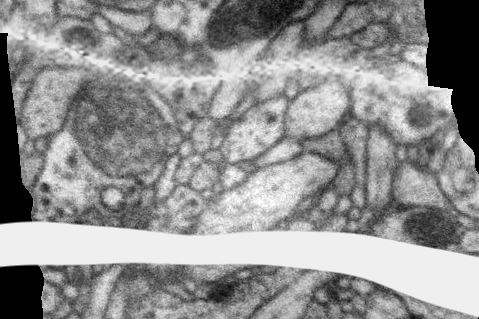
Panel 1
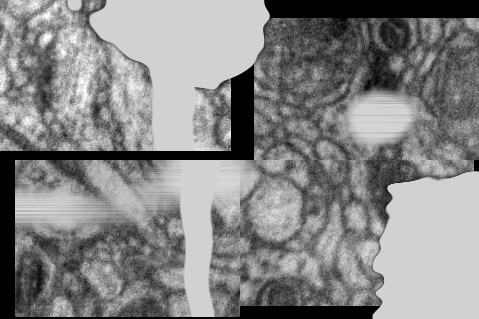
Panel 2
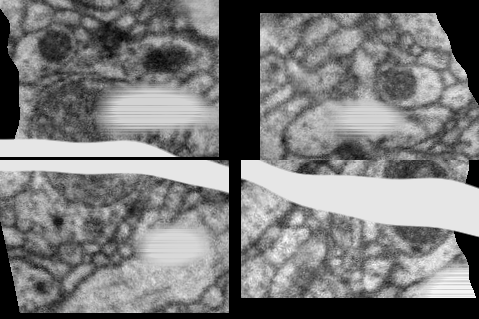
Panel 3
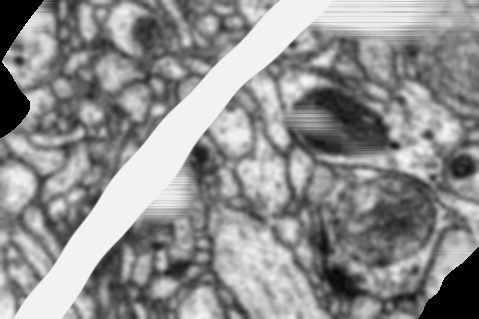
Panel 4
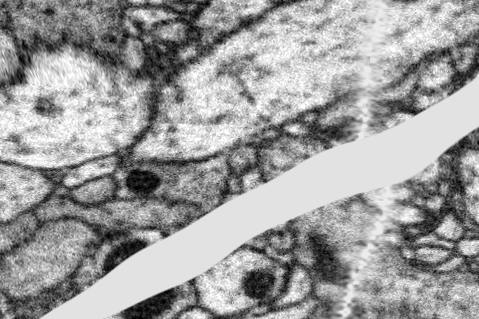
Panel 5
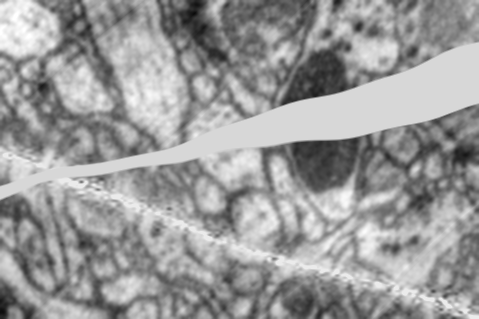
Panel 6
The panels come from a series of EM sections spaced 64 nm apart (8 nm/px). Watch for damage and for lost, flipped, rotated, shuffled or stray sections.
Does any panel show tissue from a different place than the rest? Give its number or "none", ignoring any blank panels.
5

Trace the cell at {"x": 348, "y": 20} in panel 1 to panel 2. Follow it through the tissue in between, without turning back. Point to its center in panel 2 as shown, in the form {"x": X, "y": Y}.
{"x": 348, "y": 270}

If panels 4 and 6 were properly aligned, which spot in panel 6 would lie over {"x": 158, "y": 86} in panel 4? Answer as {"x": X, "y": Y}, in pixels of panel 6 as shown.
{"x": 265, "y": 268}

